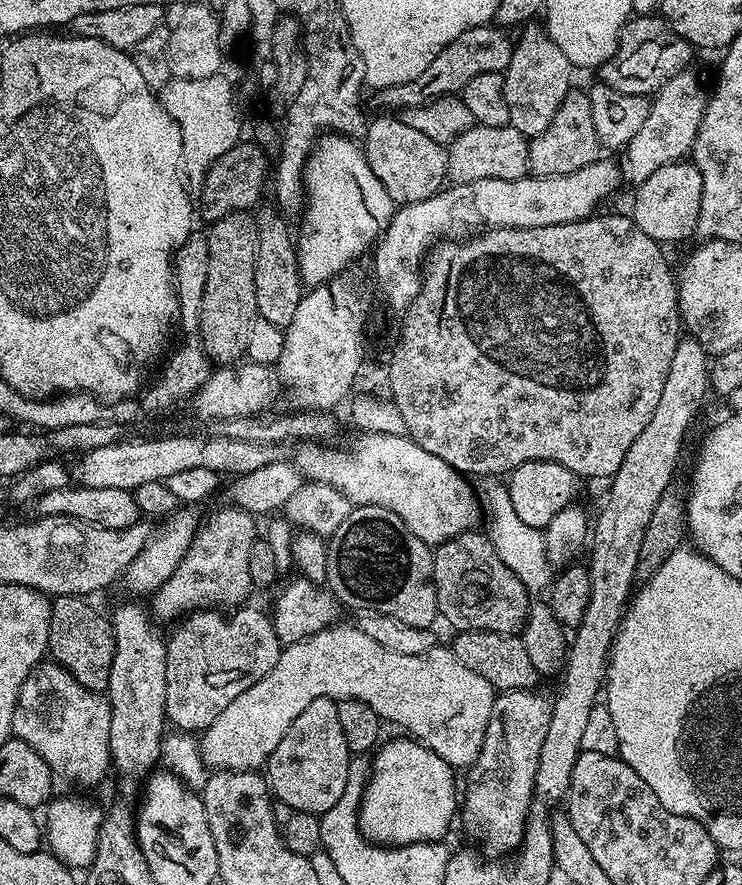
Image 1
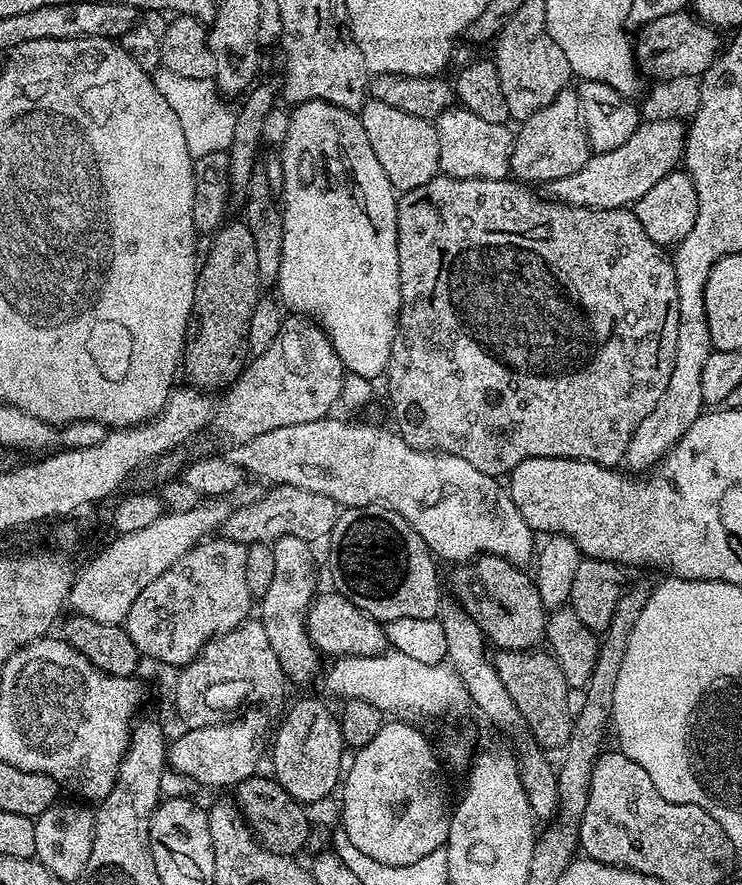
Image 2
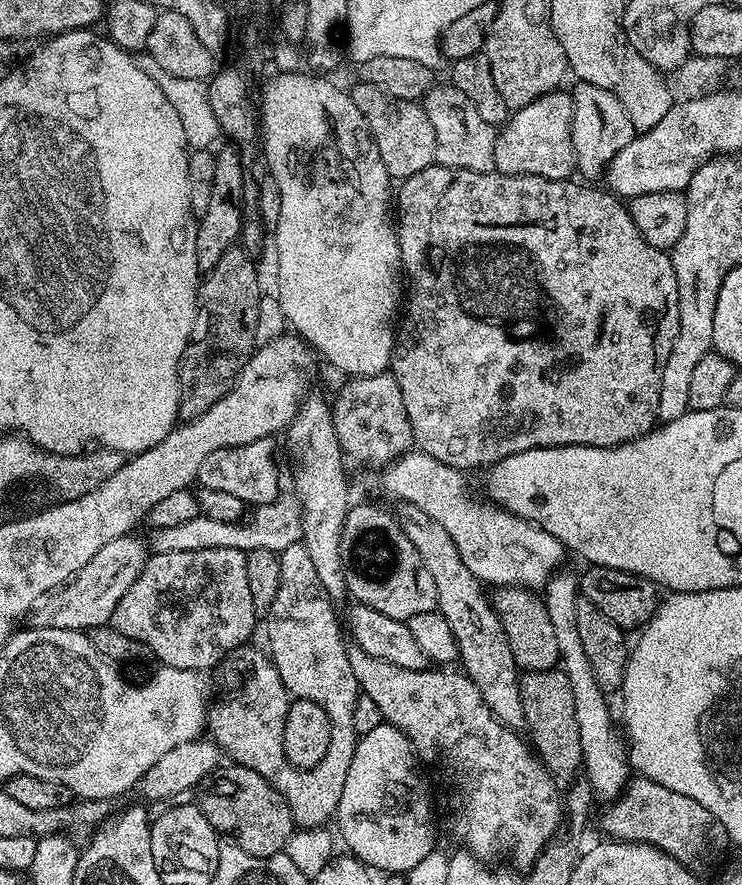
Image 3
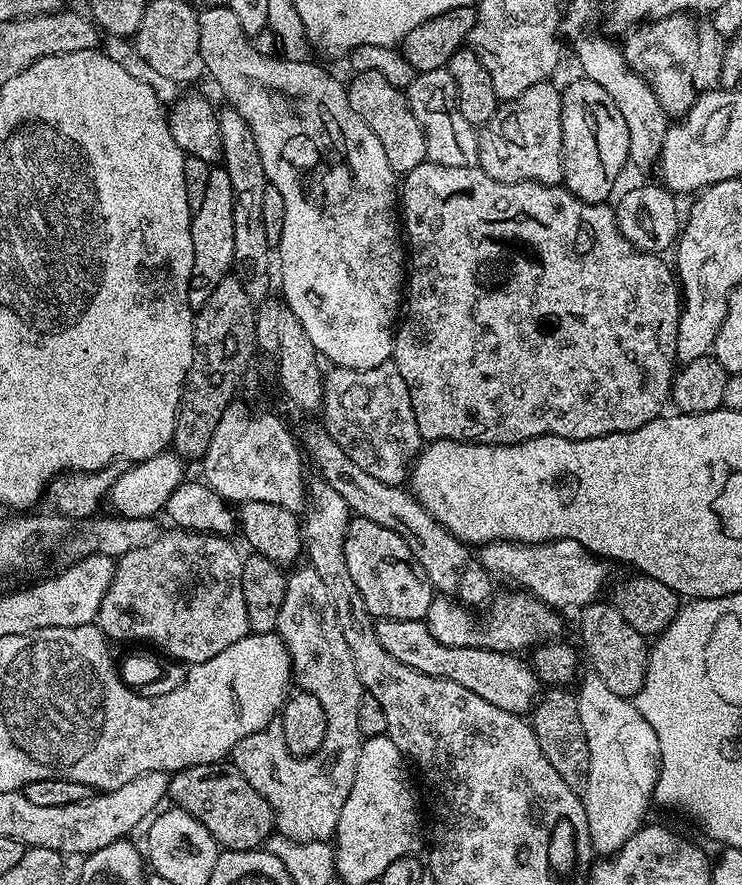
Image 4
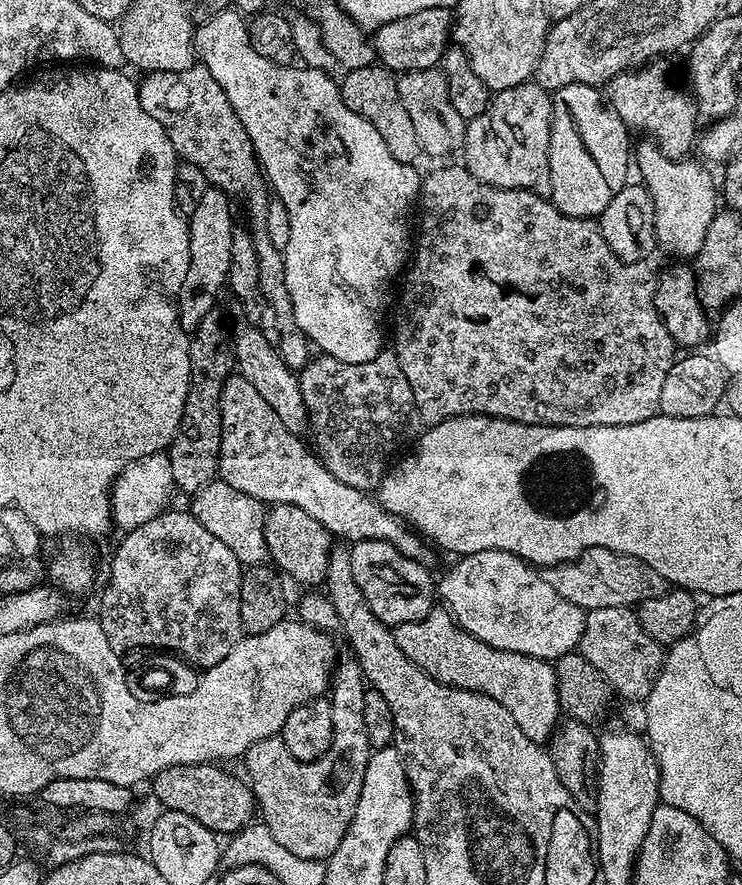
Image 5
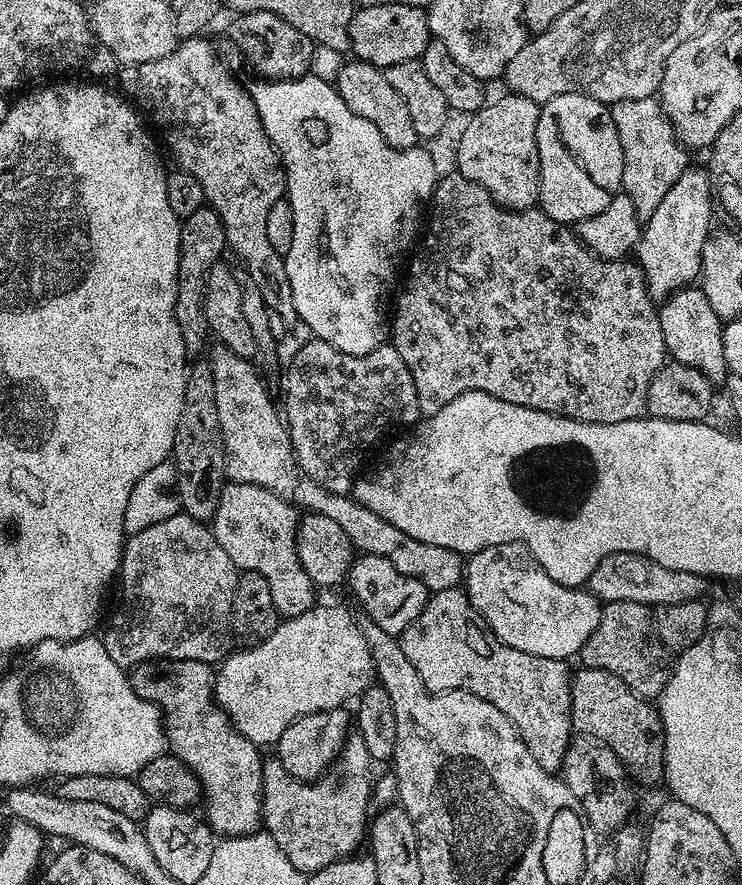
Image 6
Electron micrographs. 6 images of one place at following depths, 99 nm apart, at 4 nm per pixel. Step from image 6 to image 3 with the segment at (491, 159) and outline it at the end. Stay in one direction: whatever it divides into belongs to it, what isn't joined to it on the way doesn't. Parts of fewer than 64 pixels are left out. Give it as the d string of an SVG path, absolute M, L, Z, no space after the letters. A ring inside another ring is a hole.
M557 90L542 94L542 98L534 98L534 102L530 102L530 106L522 106L515 109L508 117L508 123L503 125L497 131L496 145L494 146L494 162L496 163L495 171L504 172L507 176L541 176L542 178L550 178L551 180L566 180L576 172L576 155L574 154L574 146L572 145L572 98L567 91Z

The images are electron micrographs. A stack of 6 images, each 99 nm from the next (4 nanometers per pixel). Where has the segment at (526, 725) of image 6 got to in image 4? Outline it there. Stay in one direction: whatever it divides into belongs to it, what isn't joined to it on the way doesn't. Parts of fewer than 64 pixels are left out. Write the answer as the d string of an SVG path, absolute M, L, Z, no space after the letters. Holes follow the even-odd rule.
M376 620L376 633L378 642L382 642L383 648L388 654L398 658L406 666L418 670L427 676L437 676L450 682L458 682L458 686L466 686L466 690L474 690L478 698L486 698L490 706L498 706L502 710L512 712L516 716L524 716L531 713L541 691L542 685L537 678L527 659L511 652L498 652L495 648L463 648L462 646L442 646L434 634L430 634L427 623L424 620Z

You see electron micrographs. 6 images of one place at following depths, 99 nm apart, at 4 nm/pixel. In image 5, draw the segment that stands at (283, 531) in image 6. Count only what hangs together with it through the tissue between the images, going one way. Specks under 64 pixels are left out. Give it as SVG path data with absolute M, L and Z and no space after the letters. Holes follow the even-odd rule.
M212 480L202 490L198 490L191 497L190 511L214 538L219 538L225 546L234 550L234 558L238 558L241 565L263 564L268 560L268 547L264 541L264 518L266 505L263 500L250 498L250 494L242 494L242 490L234 490L225 480Z

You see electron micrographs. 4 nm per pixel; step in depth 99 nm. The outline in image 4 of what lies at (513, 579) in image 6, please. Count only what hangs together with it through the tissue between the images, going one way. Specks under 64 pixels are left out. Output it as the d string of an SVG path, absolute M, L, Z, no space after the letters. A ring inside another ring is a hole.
M512 590L516 592L504 592L491 601L487 609L488 621L481 626L465 605L454 602L451 596L443 594L433 595L426 623L430 634L442 642L442 646L462 646L463 648L495 648L498 652L511 652L513 654L523 653L531 650L538 644L551 641L560 632L561 613L555 608L549 608L547 604L529 596L523 590Z

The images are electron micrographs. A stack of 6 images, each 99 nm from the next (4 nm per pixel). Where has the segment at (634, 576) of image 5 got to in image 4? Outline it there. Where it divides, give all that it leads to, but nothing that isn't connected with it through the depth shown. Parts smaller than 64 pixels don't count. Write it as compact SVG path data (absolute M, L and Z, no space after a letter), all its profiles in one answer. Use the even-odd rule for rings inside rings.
M497 540L479 549L480 565L493 577L513 580L529 596L535 596L549 608L579 610L601 599L600 591L608 580L609 565L576 540L549 540L546 544L518 544Z

